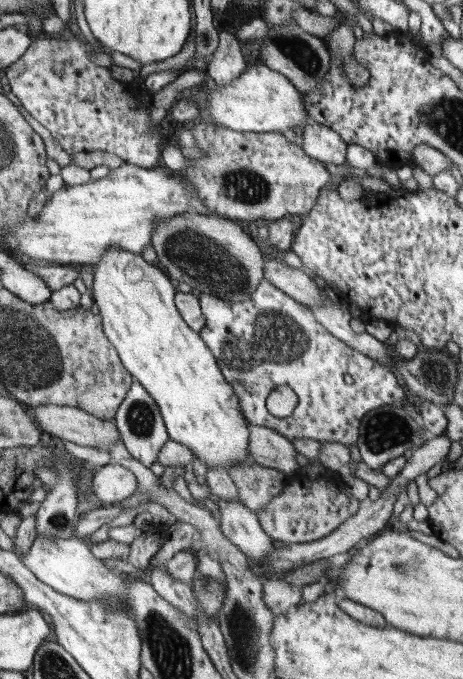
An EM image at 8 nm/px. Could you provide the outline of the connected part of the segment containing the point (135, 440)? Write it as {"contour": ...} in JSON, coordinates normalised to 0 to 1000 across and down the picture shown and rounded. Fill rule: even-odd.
{"contour":[[[305,563],[283,566],[283,574],[274,574],[274,583],[266,586],[248,616],[240,619],[257,639],[261,639],[261,651],[270,654],[274,666],[287,672],[292,680],[305,680],[309,686],[326,686],[330,680],[339,680],[339,666],[343,660],[352,660],[361,651],[361,639],[356,639],[356,622],[343,613],[343,598],[335,595],[335,586],[317,577],[317,571]]]}

